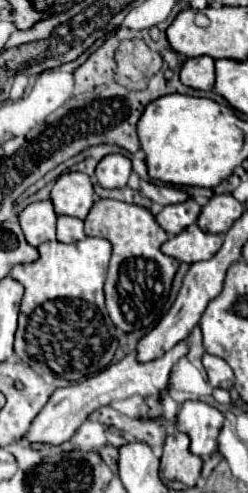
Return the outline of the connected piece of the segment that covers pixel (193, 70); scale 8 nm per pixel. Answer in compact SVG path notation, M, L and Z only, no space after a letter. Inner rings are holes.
M210 56L188 58L182 64L180 82L194 90L212 90L214 88L214 60Z

